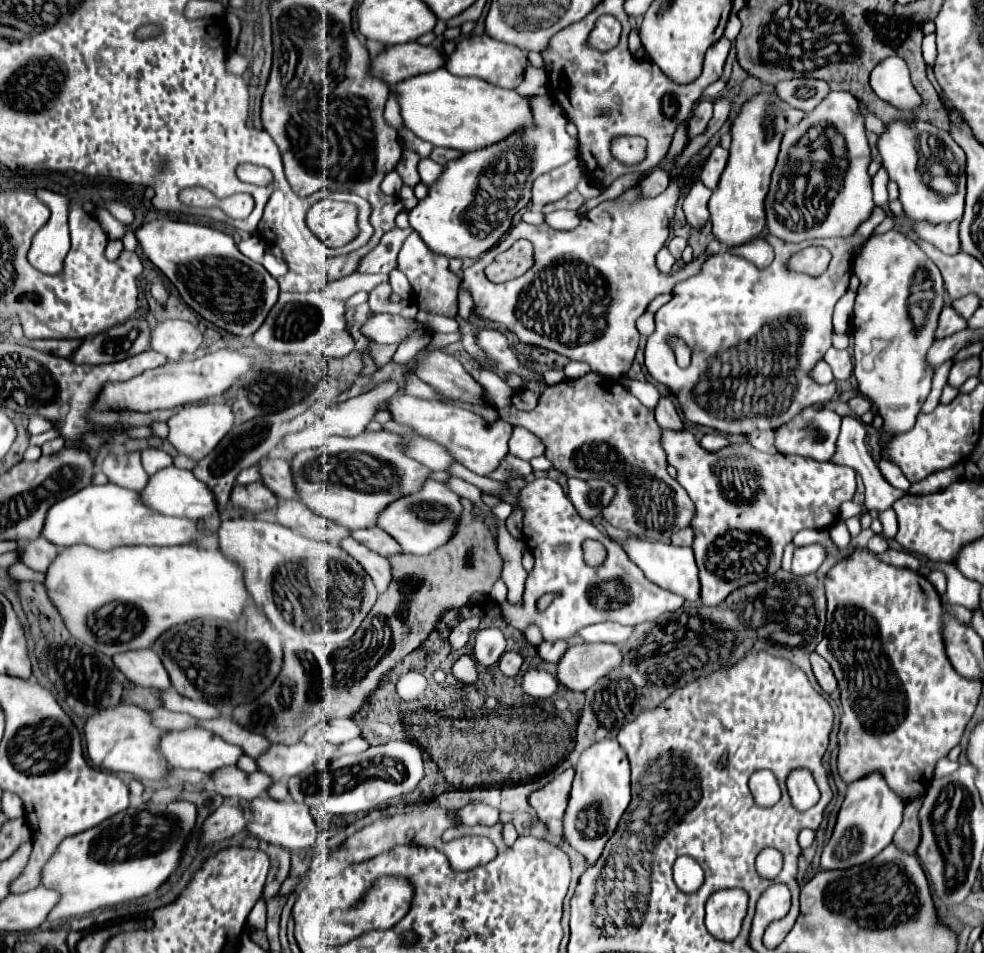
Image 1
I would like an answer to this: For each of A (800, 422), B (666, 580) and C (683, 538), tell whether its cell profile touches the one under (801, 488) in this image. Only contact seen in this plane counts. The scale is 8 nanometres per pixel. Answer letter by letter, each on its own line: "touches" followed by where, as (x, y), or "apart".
A: touches (805, 456)
B: touches (698, 573)
C: touches (693, 535)

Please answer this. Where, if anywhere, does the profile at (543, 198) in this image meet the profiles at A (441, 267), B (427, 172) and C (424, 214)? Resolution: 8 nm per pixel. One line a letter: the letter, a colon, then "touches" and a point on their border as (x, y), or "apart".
A: apart
B: apart
C: touches (545, 173)

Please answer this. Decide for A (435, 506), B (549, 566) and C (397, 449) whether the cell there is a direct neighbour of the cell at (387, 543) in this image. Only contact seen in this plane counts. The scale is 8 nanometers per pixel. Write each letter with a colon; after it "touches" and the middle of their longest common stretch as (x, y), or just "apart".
A: touches (392, 537)
B: apart
C: touches (364, 528)

